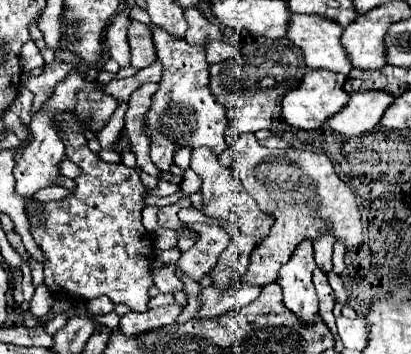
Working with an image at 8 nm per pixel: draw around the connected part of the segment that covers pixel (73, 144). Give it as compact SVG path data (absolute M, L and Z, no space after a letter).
M64 119L64 129L68 139L68 159L82 167L82 175L76 179L76 189L70 197L44 203L44 227L30 227L30 233L38 247L46 255L44 263L44 283L48 289L62 299L94 299L100 295L110 297L114 303L124 303L132 311L146 311L148 309L148 289L152 287L152 263L156 259L154 245L148 231L142 225L142 197L146 189L138 177L138 173L122 163L104 163L98 159L96 153L88 149L88 141L84 131L72 123L72 119Z

